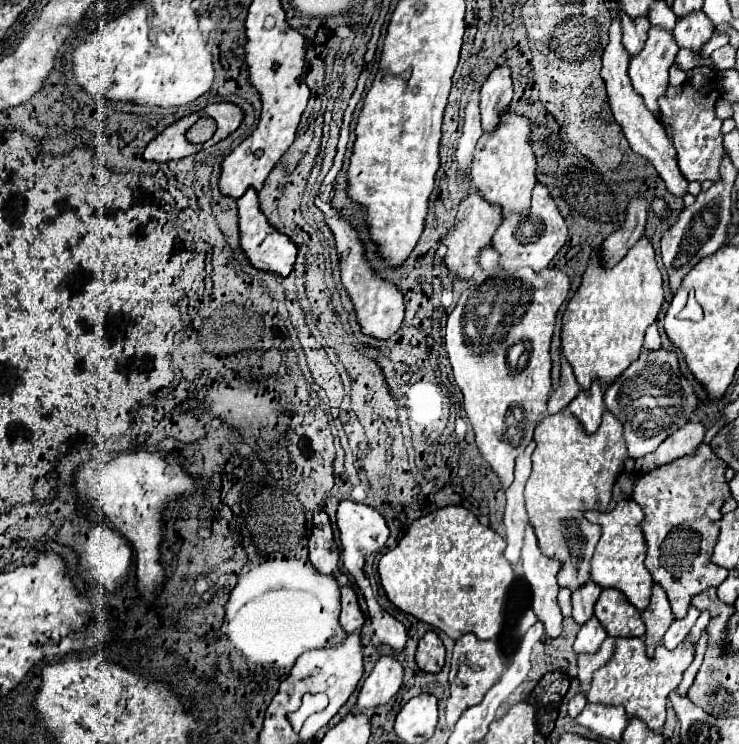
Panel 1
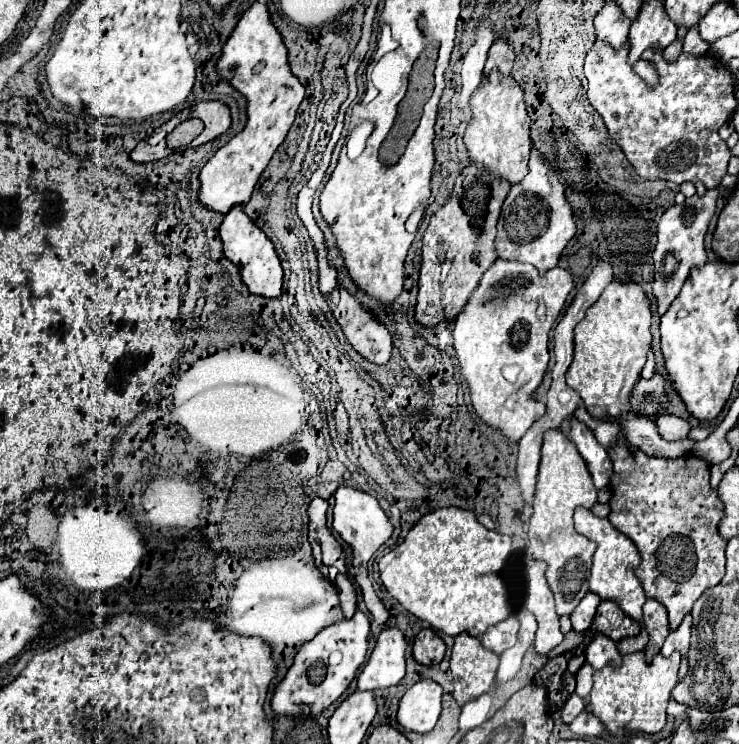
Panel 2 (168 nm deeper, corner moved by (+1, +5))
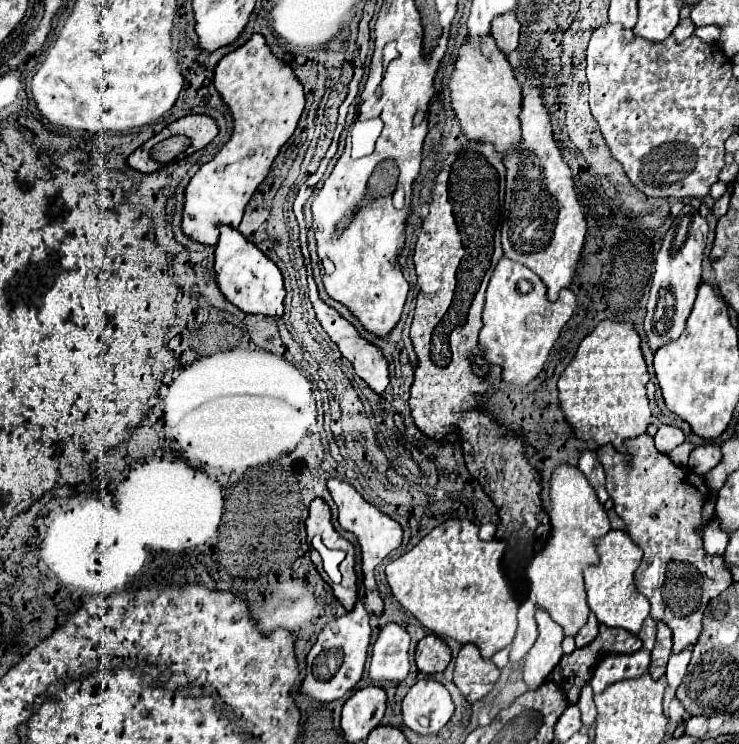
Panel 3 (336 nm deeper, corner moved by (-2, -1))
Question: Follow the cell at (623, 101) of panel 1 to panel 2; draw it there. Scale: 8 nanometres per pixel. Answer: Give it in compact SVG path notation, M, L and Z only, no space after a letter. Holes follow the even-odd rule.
M607 2L603 6L603 10L595 16L597 40L603 40L603 42L611 44L613 48L621 48L625 44L629 26L631 26L631 22L627 20L627 16L623 16L621 8L617 8L617 4L613 4L613 2Z

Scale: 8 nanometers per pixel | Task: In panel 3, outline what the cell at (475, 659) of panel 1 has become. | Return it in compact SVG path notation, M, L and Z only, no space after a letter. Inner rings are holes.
M464 644L454 668L454 684L470 704L482 700L496 684L500 670L484 660L474 644Z

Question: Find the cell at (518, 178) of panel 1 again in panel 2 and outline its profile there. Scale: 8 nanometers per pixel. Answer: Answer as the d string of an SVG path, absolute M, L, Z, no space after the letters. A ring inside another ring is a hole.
M491 72L489 78L483 78L481 86L469 100L473 122L465 130L465 146L469 150L469 158L479 168L487 168L493 178L507 180L509 184L519 184L529 168L531 154L531 118L523 104L523 90L509 76L501 76L499 72Z

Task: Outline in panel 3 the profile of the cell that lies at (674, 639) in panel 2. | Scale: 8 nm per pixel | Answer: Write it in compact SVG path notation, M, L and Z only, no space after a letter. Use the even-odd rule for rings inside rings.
M684 650L680 654L672 654L670 660L668 660L668 668L666 668L666 680L668 680L666 698L668 700L676 698L676 688L680 686L684 674L686 674L686 666L690 662L690 654L692 654L692 650Z

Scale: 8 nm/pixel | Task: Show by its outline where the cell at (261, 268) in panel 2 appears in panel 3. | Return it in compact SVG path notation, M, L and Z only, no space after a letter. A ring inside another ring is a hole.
M220 226L220 238L216 244L216 284L224 298L232 302L246 314L262 314L280 318L282 316L282 302L284 302L284 280L278 266L262 254L252 242L248 242L236 228Z

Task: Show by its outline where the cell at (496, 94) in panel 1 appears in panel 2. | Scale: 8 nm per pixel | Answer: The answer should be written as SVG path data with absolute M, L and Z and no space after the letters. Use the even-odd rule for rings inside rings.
M495 40L495 44L489 50L489 58L485 64L485 74L489 76L491 70L499 70L505 76L511 76L511 66L513 66L515 54L513 48L505 40Z

